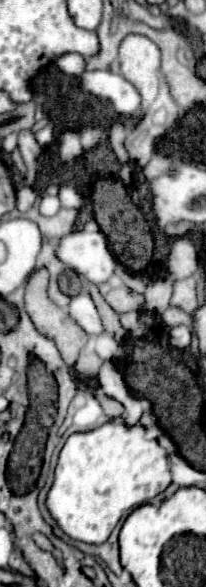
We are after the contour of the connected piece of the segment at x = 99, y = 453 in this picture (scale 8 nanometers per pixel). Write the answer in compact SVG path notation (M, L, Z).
M111 420L65 440L55 468L55 482L47 494L47 508L73 540L101 544L123 516L161 494L169 484L169 458L159 440L149 438L143 424L129 426Z

